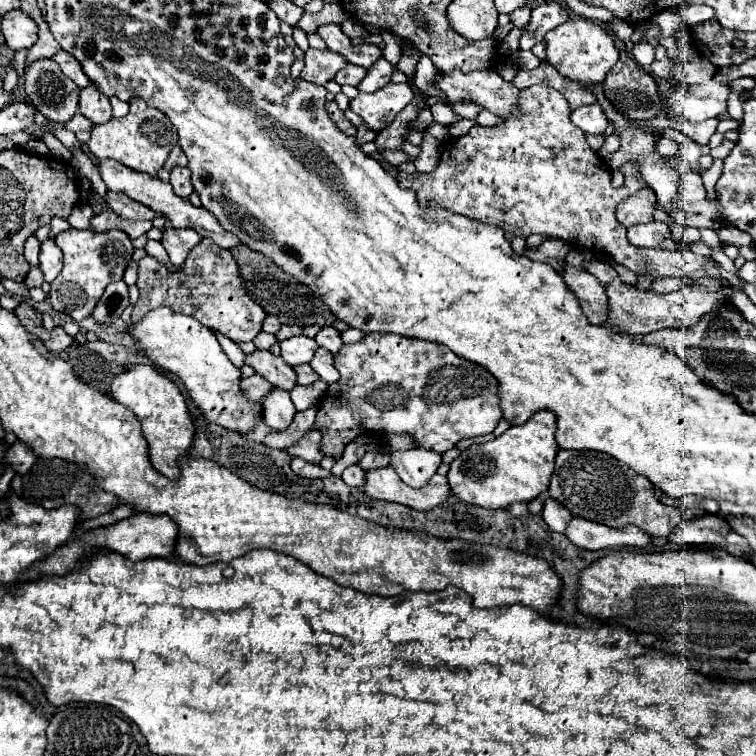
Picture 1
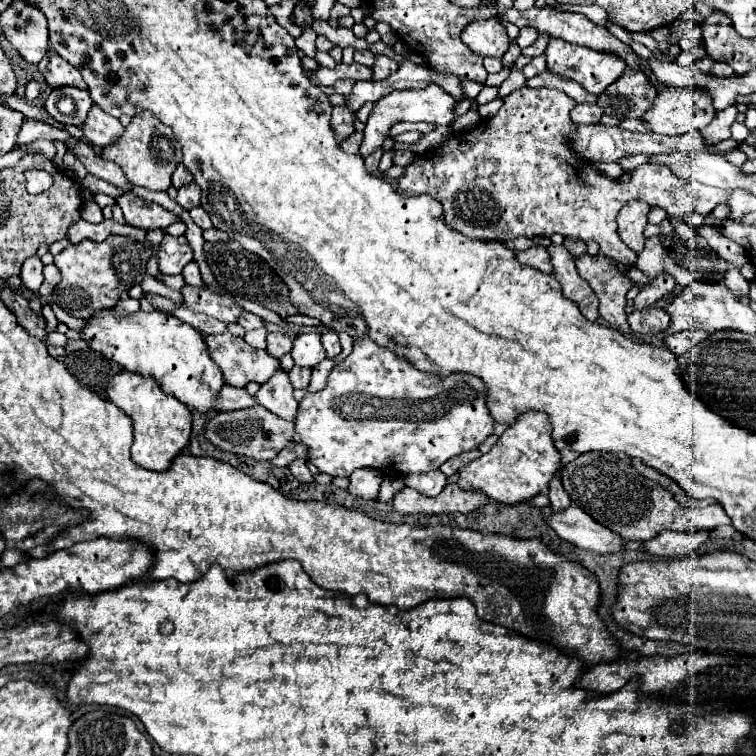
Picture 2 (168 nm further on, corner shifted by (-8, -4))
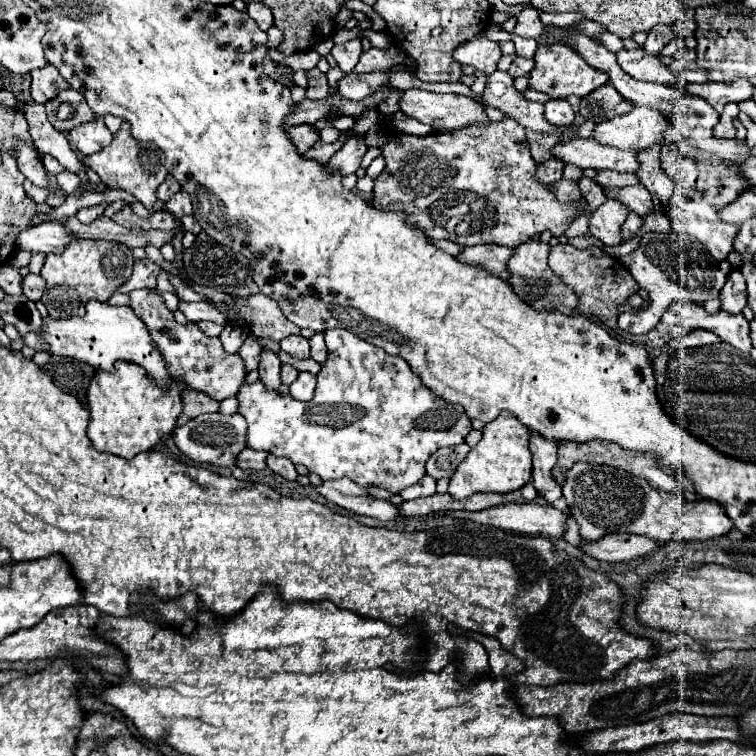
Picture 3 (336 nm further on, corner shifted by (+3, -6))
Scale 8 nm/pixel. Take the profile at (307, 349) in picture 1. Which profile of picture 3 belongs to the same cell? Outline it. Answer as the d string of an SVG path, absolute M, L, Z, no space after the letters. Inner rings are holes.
M289 336L289 338L281 340L279 346L283 352L287 352L295 358L301 358L301 360L309 358L309 340L303 336Z

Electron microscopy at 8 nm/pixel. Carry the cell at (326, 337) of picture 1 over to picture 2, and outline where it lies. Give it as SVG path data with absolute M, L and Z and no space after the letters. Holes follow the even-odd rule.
M328 330L322 334L322 346L328 354L328 358L334 358L340 354L340 340L338 340L338 334L334 330Z

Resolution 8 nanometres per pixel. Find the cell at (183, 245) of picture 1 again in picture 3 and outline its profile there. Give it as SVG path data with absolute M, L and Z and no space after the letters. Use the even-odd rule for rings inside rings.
M149 258L137 260L131 278L127 280L127 284L123 284L123 286L119 288L119 292L129 294L129 292L135 290L135 288L155 288L157 276L159 276L161 272L163 272L163 268L157 266L153 260L149 260Z

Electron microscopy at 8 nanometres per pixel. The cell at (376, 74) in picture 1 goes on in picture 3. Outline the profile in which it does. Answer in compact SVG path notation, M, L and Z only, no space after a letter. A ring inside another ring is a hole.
M391 46L389 50L377 50L371 48L367 52L361 54L357 66L353 68L353 72L361 74L361 72L375 72L375 70L387 70L393 64L405 64L407 56L405 52L401 52L401 48Z

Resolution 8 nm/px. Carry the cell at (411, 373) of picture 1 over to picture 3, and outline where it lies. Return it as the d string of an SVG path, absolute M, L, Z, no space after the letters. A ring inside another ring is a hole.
M335 328L325 332L325 344L329 356L317 374L315 396L307 402L299 402L291 396L267 390L259 380L255 384L243 384L239 398L239 412L247 420L247 446L253 450L267 450L275 456L283 456L293 464L303 464L309 472L321 476L321 480L349 478L361 488L369 484L381 486L393 494L401 488L417 484L425 476L427 458L443 448L463 444L471 432L471 420L465 408L459 404L447 404L435 396L419 376L415 376L409 364L397 356L389 356L383 348L377 348L349 330Z

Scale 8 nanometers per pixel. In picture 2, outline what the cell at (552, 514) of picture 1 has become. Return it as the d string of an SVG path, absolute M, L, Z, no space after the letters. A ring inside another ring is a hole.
M560 472L554 474L552 482L550 482L550 508L554 512L558 510L564 510L570 506L570 498L566 494L566 490L562 488L562 482L560 482Z

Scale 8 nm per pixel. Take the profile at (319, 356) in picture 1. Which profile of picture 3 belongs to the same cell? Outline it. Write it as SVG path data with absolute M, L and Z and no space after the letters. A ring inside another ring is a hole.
M299 372L299 378L289 386L291 396L297 400L309 400L315 390L315 376L309 372Z

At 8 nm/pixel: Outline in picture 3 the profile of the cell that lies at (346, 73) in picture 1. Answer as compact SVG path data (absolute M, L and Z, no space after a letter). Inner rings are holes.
M317 68L309 70L309 88L307 88L307 98L311 100L319 100L319 98L327 98L329 96L329 82L327 76L323 72L319 72Z

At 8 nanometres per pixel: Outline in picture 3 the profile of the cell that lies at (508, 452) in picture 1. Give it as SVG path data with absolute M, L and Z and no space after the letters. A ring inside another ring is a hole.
M501 412L497 420L489 422L483 430L481 442L467 454L449 480L449 494L453 498L469 498L475 492L509 494L531 482L531 450L529 430L509 412Z

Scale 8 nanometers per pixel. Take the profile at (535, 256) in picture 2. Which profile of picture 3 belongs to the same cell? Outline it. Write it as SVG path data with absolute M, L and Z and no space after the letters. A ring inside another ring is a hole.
M485 244L485 246L469 246L465 248L459 258L463 262L475 262L475 264L481 264L487 268L487 272L499 276L499 278L509 278L511 272L509 272L509 258L511 258L513 250L511 248L505 248L505 246L497 246L497 244Z

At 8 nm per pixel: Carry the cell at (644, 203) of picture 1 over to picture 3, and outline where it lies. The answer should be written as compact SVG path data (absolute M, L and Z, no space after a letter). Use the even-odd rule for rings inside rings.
M607 198L605 204L601 204L593 214L589 222L589 230L593 238L599 238L607 246L619 246L623 244L621 226L625 224L629 216L629 208L621 204L615 198Z

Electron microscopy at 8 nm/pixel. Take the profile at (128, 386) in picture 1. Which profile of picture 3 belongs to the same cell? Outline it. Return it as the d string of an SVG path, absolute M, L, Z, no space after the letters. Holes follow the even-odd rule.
M125 360L117 362L115 372L97 372L91 380L91 386L87 390L89 398L89 410L91 410L91 422L89 422L89 438L97 450L107 450L111 454L133 458L141 452L153 450L153 446L163 438L169 436L177 424L177 416L181 414L181 396L177 388L161 390L157 384L151 382L153 378L137 364L129 364Z

